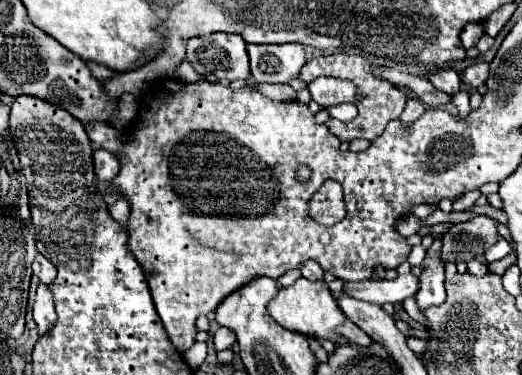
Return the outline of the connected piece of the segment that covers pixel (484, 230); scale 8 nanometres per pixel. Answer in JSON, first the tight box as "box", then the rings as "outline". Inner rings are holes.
{"box":[442,215,498,261],"outline":[[[478,215],[466,223],[452,225],[450,231],[444,235],[442,245],[442,259],[446,261],[470,261],[474,257],[482,257],[494,241],[498,241],[496,223],[490,217]]]}

